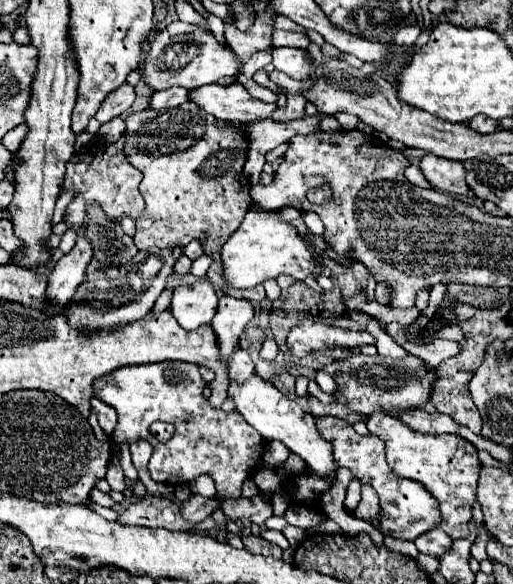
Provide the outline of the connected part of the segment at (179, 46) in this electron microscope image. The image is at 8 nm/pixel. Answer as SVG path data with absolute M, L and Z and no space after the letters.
M172 22L170 30L156 34L152 42L152 52L144 68L146 84L154 90L166 90L172 86L198 88L204 84L214 84L224 76L236 76L240 70L240 60L234 50L214 38L208 26L192 26L184 22Z

